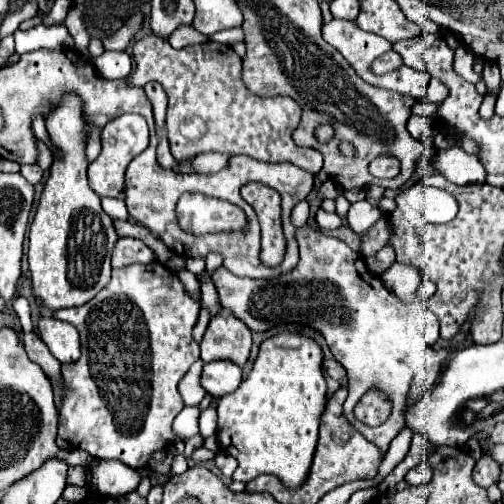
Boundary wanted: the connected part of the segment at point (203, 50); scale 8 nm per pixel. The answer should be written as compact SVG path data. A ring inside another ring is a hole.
M149 34L135 40L133 58L137 70L127 78L127 84L145 86L147 82L159 82L169 98L167 138L179 164L213 150L231 156L243 154L267 164L291 162L311 174L319 174L323 166L321 154L297 146L291 138L301 120L301 106L289 96L261 98L251 94L241 82L241 58L231 46L205 42L175 50L169 42Z

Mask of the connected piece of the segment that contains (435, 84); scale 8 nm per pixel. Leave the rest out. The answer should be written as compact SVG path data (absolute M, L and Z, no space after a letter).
M433 78L429 88L427 88L427 94L425 94L423 102L427 102L427 104L439 104L439 102L443 102L447 98L447 94L449 94L449 90L437 78Z

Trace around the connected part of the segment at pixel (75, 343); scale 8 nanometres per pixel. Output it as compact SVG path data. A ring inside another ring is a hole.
M43 316L39 320L39 336L61 364L77 362L77 358L79 358L79 332L75 330L73 324L61 322L51 316Z

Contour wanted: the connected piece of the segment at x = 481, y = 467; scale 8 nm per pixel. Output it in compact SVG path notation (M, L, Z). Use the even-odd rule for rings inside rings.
M479 440L481 444L481 450L483 450L483 456L477 460L477 466L473 470L473 478L479 486L483 488L489 488L491 484L495 484L499 480L499 474L501 474L501 464L497 464L489 454L487 454L487 448L489 448L489 442L487 440Z

